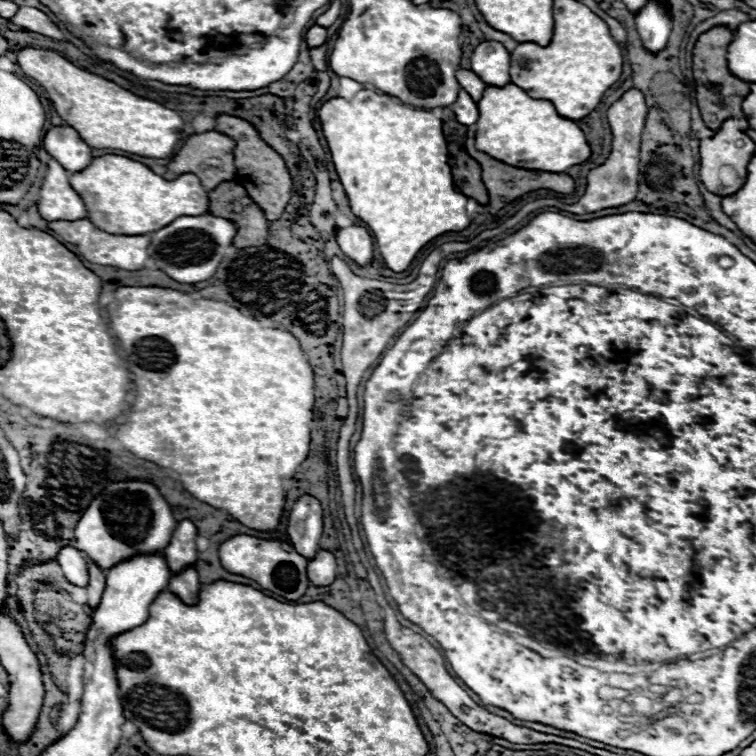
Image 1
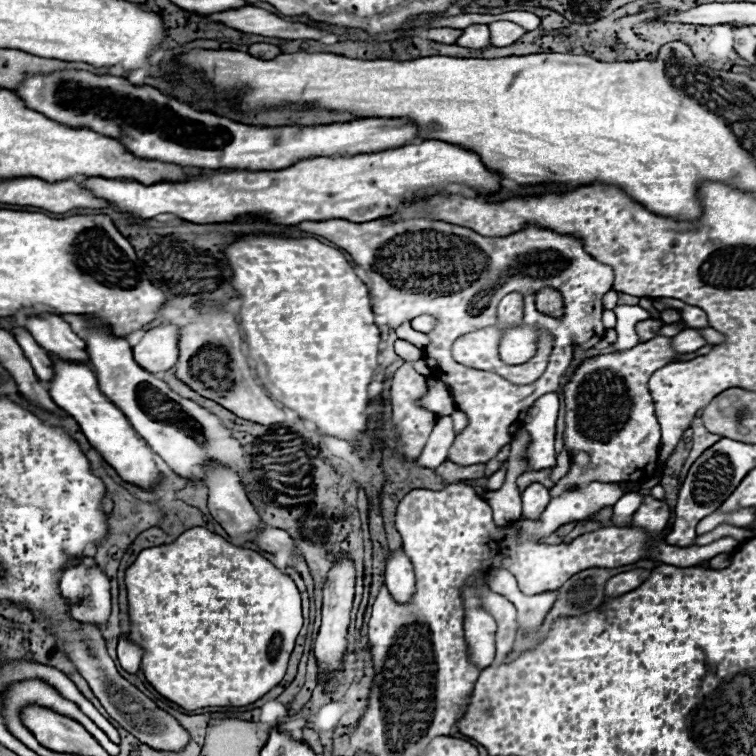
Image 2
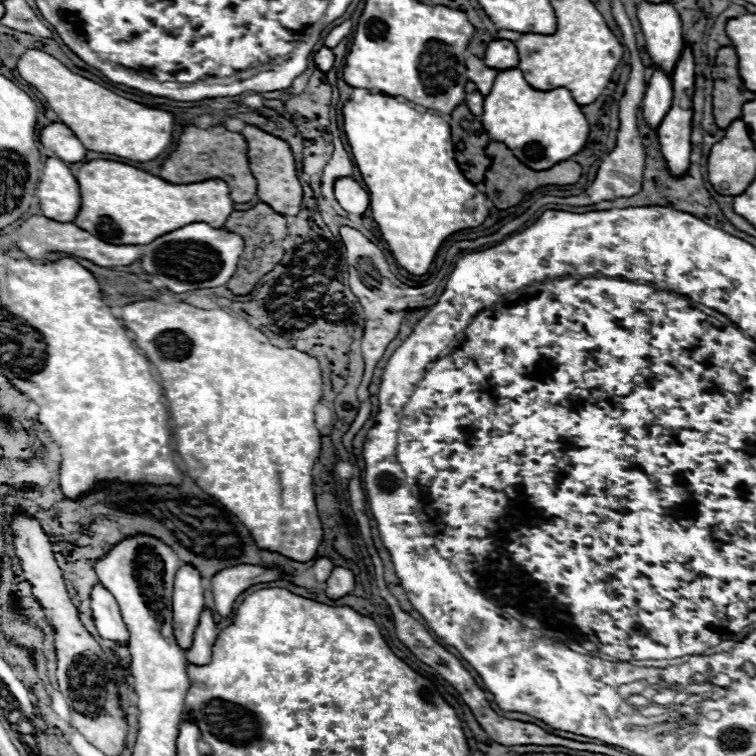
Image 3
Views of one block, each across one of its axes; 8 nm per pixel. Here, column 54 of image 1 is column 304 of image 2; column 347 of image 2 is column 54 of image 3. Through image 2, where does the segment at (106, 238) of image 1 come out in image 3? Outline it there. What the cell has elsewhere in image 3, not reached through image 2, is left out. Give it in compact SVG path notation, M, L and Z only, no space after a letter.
M30 216L22 226L20 226L20 238L18 238L18 248L34 258L34 260L44 260L52 250L56 252L66 252L66 254L74 254L86 260L92 260L98 266L128 266L132 262L136 262L140 258L140 246L132 246L132 244L106 244L100 238L88 234L86 230L78 228L72 222L56 222L44 216Z

